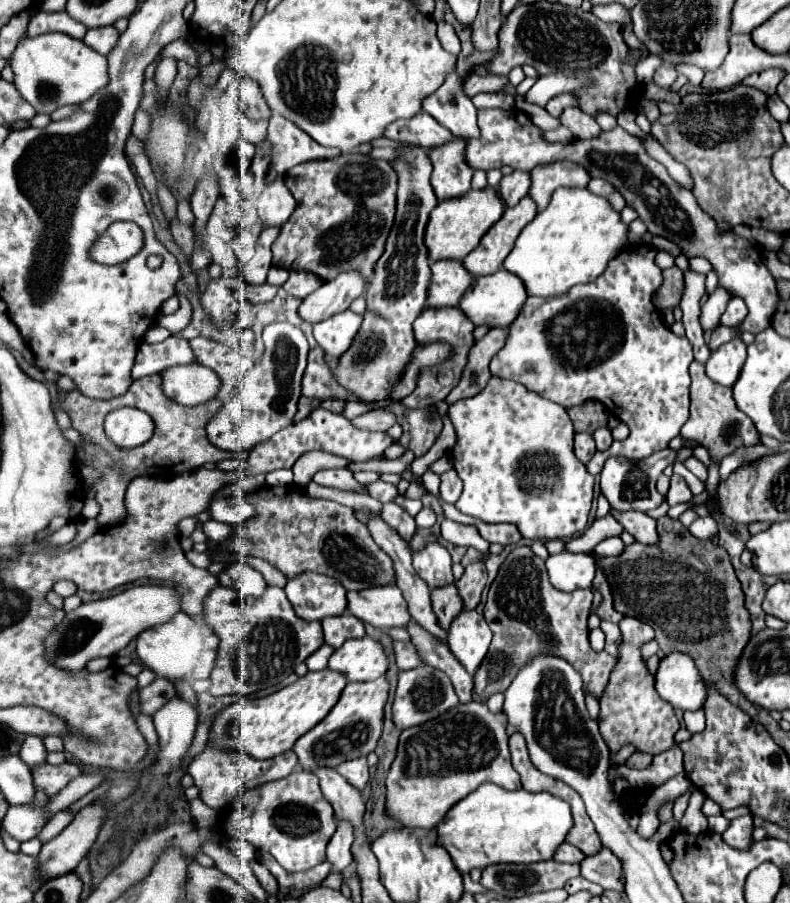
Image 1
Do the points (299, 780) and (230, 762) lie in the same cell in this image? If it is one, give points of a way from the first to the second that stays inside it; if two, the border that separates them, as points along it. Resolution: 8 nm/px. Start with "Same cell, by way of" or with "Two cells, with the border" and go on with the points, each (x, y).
Two cells, with the border (232, 804), (246, 790), (251, 790), (253, 787), (263, 785), (263, 783), (284, 779), (294, 770), (299, 769)

